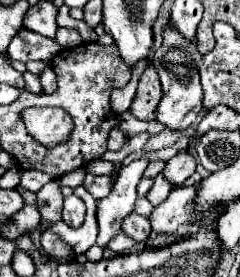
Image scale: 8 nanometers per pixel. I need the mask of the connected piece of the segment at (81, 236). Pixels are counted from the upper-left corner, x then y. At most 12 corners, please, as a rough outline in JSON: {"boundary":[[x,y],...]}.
{"boundary":[[82,186],[74,194],[86,204],[86,220],[74,230],[64,222],[52,228],[74,256],[96,244],[96,200]]}

